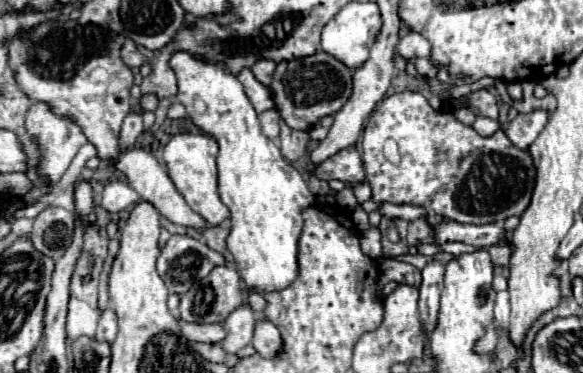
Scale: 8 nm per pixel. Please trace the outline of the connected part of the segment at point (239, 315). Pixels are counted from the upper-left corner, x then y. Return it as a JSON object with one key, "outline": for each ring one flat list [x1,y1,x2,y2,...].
{"outline":[[240,305,222,325,226,331,226,337,224,341,220,341,220,347,232,355,244,349,252,341,256,321,254,321,254,313,246,305]]}

